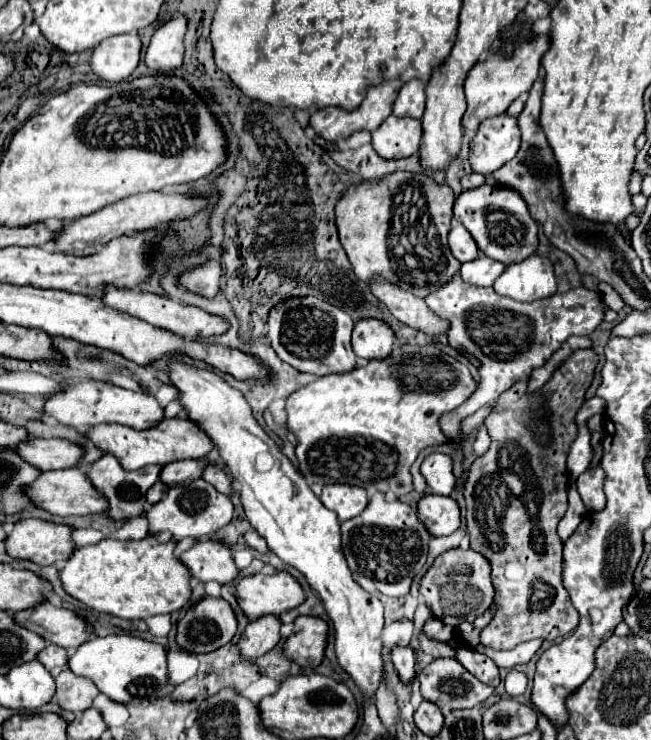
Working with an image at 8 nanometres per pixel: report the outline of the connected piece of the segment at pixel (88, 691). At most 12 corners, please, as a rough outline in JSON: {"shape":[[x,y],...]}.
{"shape":[[71,670],[57,678],[57,702],[63,710],[91,708],[97,686]]}

